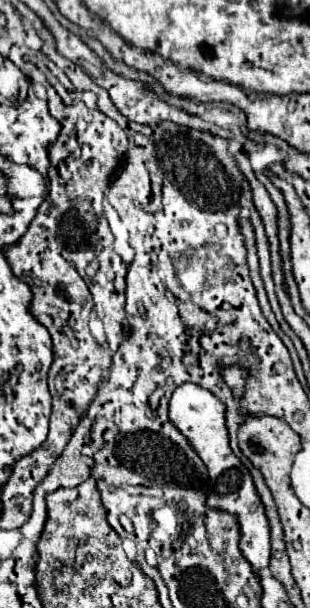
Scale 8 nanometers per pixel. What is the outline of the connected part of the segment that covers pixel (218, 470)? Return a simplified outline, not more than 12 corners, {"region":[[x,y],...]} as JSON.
{"region":[[198,384],[172,394],[170,420],[204,460],[240,550],[262,570],[270,526],[250,470],[234,456],[226,406]]}

